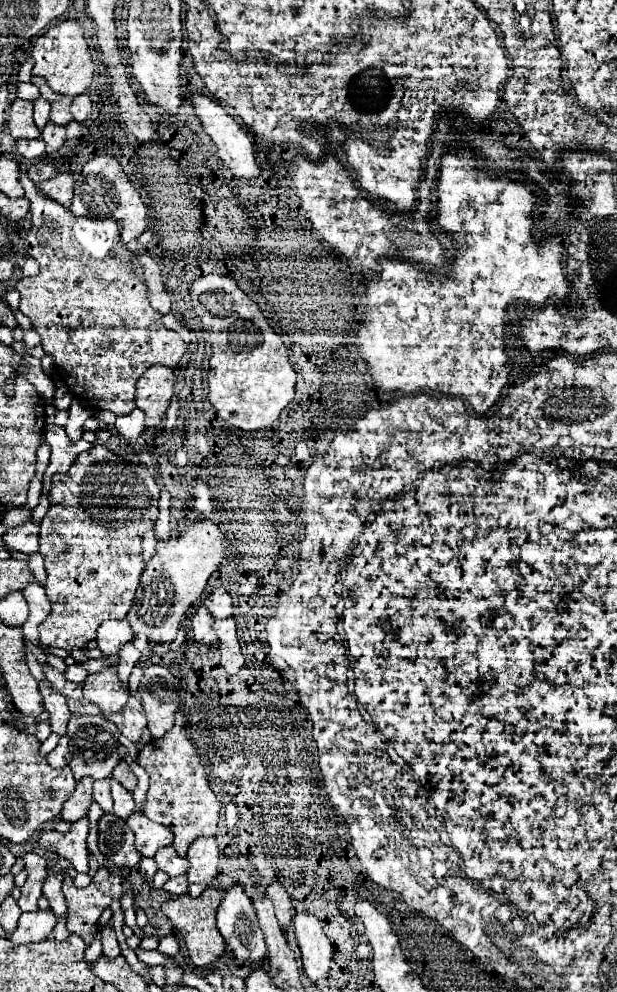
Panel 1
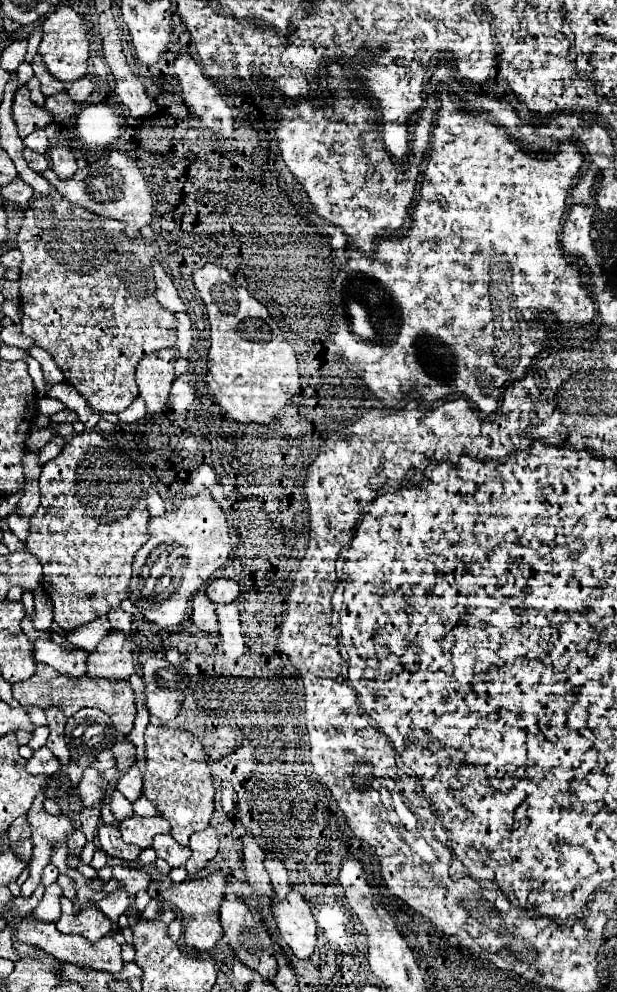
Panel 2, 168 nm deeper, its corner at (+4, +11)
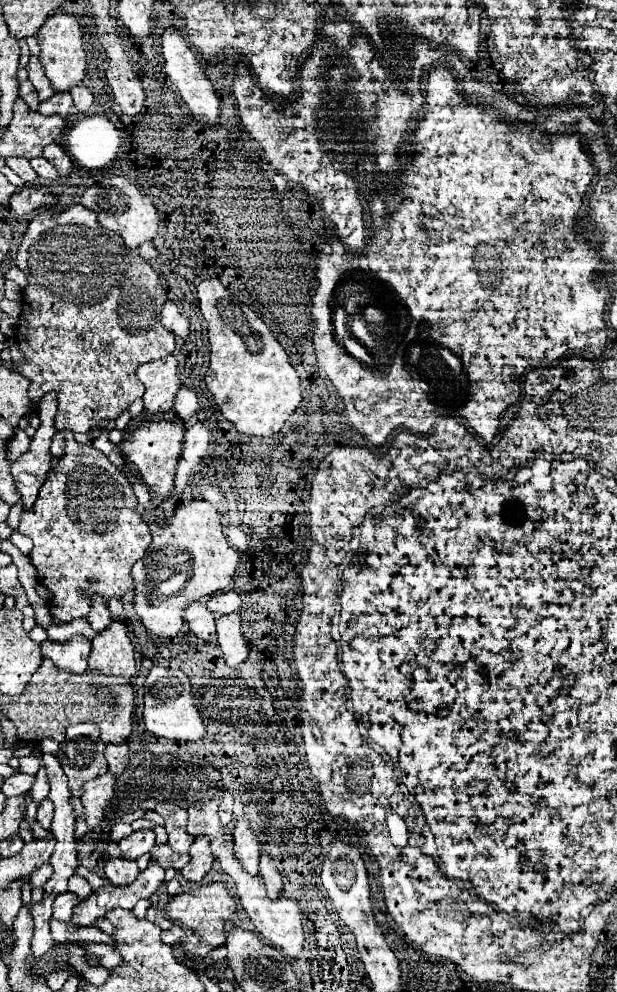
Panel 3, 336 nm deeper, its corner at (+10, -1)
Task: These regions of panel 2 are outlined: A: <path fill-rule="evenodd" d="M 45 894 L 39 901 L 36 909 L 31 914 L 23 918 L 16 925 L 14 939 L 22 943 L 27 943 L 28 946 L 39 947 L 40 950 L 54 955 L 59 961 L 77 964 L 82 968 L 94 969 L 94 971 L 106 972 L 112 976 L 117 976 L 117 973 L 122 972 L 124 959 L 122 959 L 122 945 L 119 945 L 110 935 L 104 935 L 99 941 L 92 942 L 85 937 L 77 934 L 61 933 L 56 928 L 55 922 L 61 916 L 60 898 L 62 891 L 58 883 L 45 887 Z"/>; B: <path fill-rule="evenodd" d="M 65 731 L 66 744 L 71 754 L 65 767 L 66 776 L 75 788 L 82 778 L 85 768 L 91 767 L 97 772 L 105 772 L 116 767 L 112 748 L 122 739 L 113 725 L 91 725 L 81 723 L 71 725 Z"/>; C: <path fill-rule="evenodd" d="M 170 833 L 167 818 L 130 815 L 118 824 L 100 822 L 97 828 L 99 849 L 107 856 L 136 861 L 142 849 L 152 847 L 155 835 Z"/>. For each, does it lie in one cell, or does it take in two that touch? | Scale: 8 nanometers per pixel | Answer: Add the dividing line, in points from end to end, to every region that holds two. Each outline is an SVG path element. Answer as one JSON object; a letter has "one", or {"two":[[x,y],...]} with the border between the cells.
{"A":{"two":[[30,914],[33,919],[42,922],[54,922]]},"B":"one","C":{"two":[[118,824],[122,840],[129,844],[135,844],[141,850]]}}

